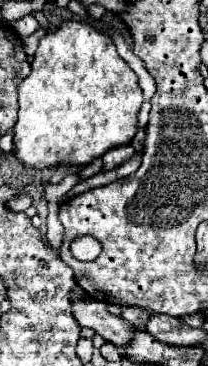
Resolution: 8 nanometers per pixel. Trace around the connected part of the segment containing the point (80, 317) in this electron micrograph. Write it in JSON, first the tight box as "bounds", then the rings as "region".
{"bounds":[72,299,130,347],"region":[[[76,299],[72,303],[72,315],[80,323],[80,327],[88,327],[94,333],[98,333],[104,341],[114,343],[116,347],[130,337],[130,323],[122,317],[114,317],[106,311],[106,303],[102,301],[82,301]]]}

